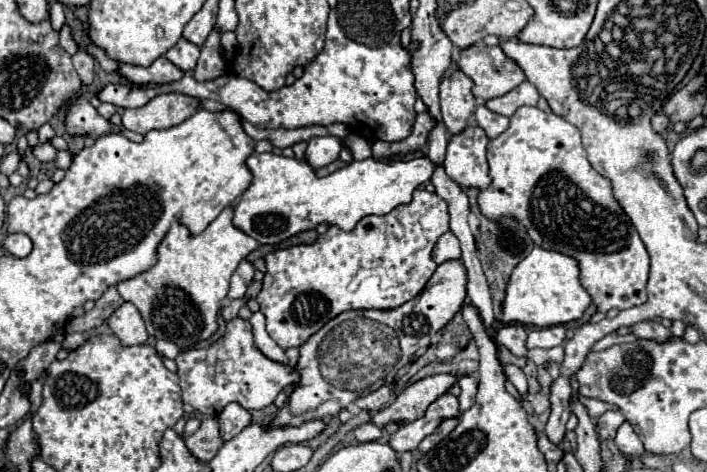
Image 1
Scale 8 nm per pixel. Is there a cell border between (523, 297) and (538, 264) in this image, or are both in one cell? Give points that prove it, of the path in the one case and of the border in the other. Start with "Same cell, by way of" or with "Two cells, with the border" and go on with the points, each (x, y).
Same cell, by way of (524, 298), (543, 280)

